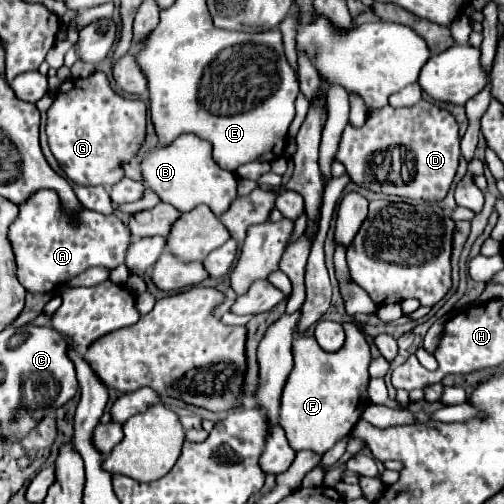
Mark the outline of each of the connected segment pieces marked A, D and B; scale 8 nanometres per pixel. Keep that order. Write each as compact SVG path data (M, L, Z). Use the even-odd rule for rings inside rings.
M37 190L25 202L19 204L19 214L13 220L13 224L9 226L9 242L11 242L11 248L15 254L15 262L17 262L17 278L27 292L31 292L31 294L51 292L53 288L57 288L59 284L67 282L69 278L85 272L87 268L99 266L99 268L115 270L119 264L123 264L125 250L131 242L129 228L115 214L105 216L105 214L97 214L87 208L81 208L77 218L79 218L79 222L75 224L73 218L69 218L69 212L63 208L55 190Z
M421 100L411 108L385 106L385 110L369 114L363 128L347 126L337 150L337 160L345 164L355 184L373 192L395 194L412 200L421 198L416 200L426 202L445 198L457 172L459 156L459 128L455 118L427 100ZM387 144L391 146L389 152ZM387 154L393 160L387 160ZM385 164L391 164L391 168L385 168Z
M181 134L171 144L159 146L155 152L147 154L141 162L141 180L123 178L109 192L115 204L137 202L147 190L153 190L161 202L177 206L179 212L187 212L197 204L207 204L215 216L221 216L237 196L237 176L235 172L223 170L213 160L213 146L195 134Z

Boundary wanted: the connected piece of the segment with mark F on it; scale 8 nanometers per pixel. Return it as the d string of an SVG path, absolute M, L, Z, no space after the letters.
M345 322L343 330L347 338L337 352L325 352L317 346L315 336L297 336L293 340L295 366L283 388L279 424L283 426L291 448L297 452L319 448L313 452L325 454L339 438L353 430L369 402L369 344L355 324Z

